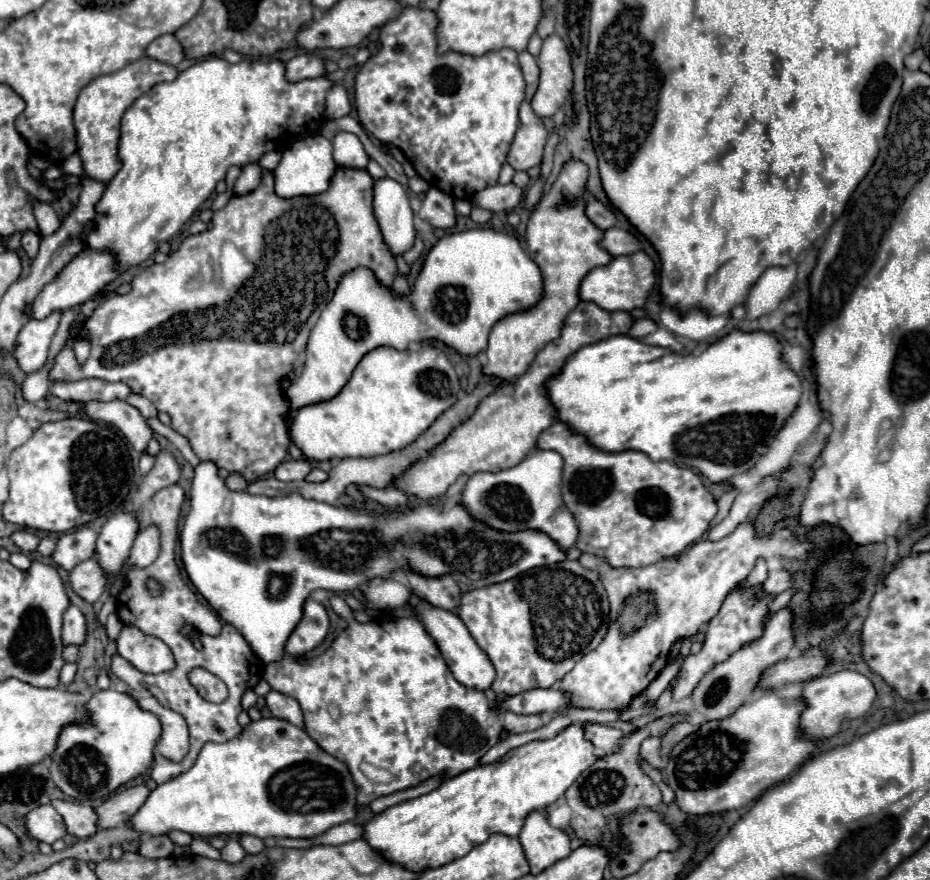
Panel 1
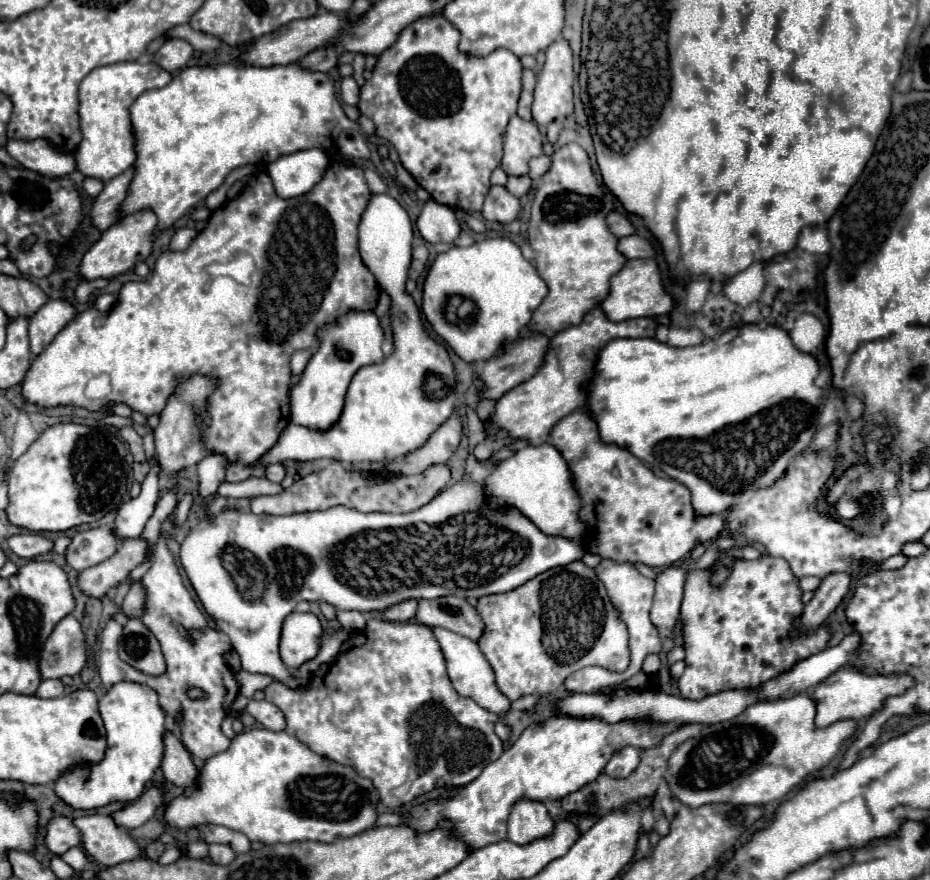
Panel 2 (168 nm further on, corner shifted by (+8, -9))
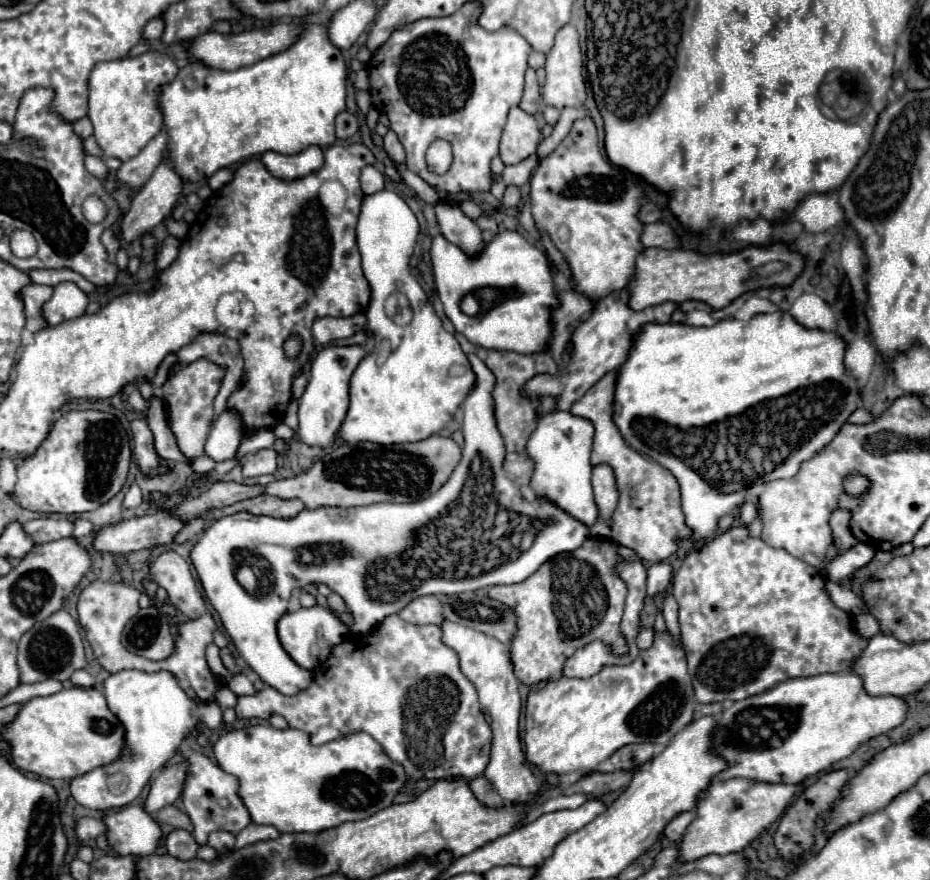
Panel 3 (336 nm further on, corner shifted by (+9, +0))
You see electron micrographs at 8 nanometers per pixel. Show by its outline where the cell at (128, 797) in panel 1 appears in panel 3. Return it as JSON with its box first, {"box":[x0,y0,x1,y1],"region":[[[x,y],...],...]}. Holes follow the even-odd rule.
{"box":[145,763,187,813],"region":[[[179,763],[179,765],[171,765],[165,767],[153,781],[149,797],[145,801],[145,809],[149,813],[157,813],[159,809],[171,805],[183,791],[183,783],[187,779],[187,763]]]}

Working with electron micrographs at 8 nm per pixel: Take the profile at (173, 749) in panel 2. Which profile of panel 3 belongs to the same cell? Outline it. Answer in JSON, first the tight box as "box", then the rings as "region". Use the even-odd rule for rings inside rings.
{"box":[183,749,251,845],"region":[[[183,749],[185,759],[189,761],[189,777],[185,781],[185,789],[183,789],[183,803],[185,803],[185,811],[191,817],[195,831],[193,837],[199,845],[207,845],[207,835],[211,831],[229,831],[229,833],[239,833],[241,829],[245,829],[251,823],[249,811],[243,805],[243,801],[239,799],[239,781],[225,773],[219,765],[211,763],[205,755],[199,755],[191,749]],[[225,797],[229,799],[229,807],[223,809],[219,807],[219,799]]]}

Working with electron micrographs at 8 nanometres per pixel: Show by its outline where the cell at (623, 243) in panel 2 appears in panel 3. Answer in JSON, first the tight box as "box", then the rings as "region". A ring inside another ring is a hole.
{"box":[641,221,679,249],"region":[[[659,221],[659,223],[653,223],[653,225],[645,225],[643,235],[641,235],[641,243],[645,247],[673,249],[673,247],[679,247],[679,237],[675,235],[673,227]]]}

